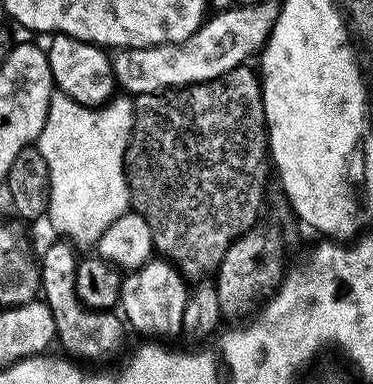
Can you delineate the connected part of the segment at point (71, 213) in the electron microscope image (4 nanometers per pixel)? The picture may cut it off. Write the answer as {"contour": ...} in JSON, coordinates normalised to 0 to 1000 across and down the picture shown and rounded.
{"contour":[[[145,242],[137,253],[137,263],[131,266],[131,292],[126,294],[126,315],[115,326],[115,336],[110,339],[110,352],[99,359],[94,380],[105,388],[105,398],[115,398],[118,414],[126,417],[126,440],[137,440],[137,513],[131,516],[131,544],[126,552],[126,581],[134,581],[137,589],[145,591],[147,599],[155,602],[155,615],[172,617],[182,630],[204,638],[209,646],[228,643],[236,638],[257,638],[265,628],[265,617],[276,617],[276,596],[287,596],[287,586],[298,586],[298,576],[308,576],[319,568],[319,563],[335,557],[338,549],[349,547],[351,531],[346,523],[346,484],[340,482],[340,471],[335,469],[335,391],[340,388],[340,378],[346,375],[346,359],[351,357],[351,346],[357,344],[357,258],[346,253],[330,253],[335,258],[322,258],[322,253],[306,253],[292,260],[290,268],[273,268],[257,279],[236,279],[233,273],[223,273],[212,263],[201,263],[190,253],[180,253],[177,247],[161,242]]]}

